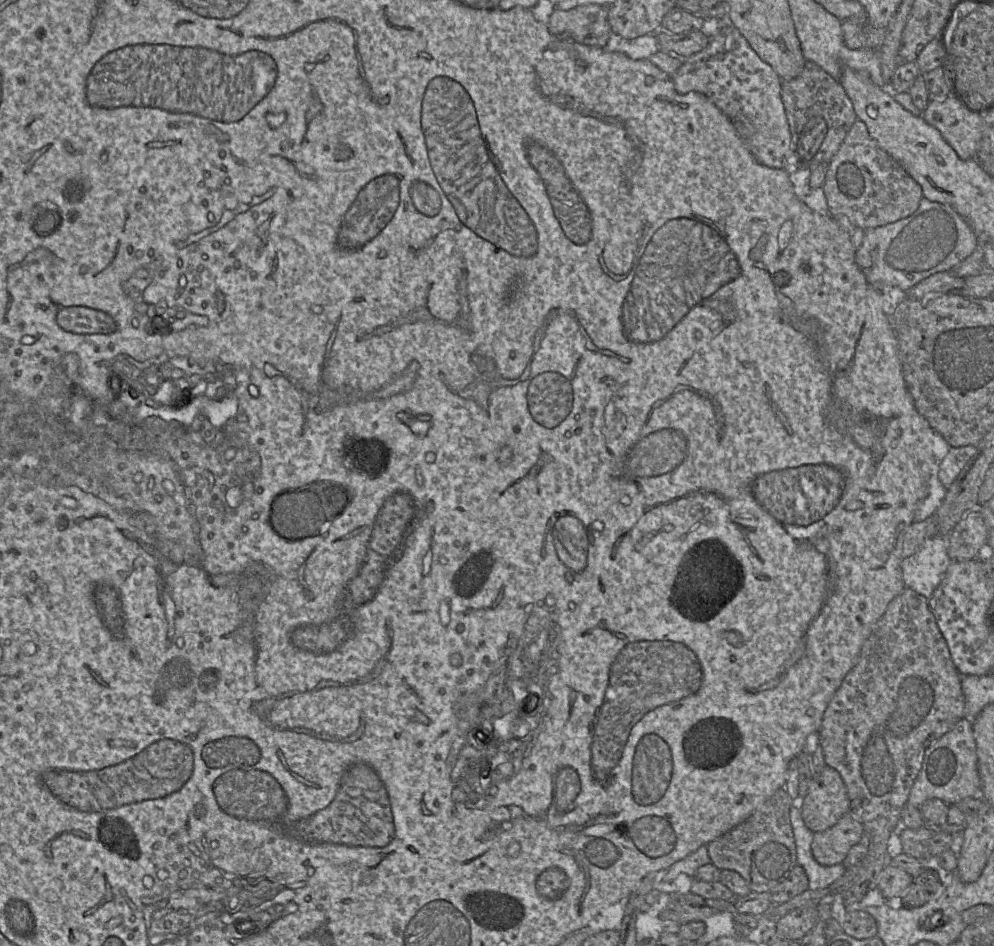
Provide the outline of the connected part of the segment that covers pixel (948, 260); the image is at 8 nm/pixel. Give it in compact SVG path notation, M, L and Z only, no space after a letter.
M924 196L912 215L864 230L855 261L868 283L880 292L890 286L908 291L933 274L950 271L970 256L978 245L976 234L955 209Z

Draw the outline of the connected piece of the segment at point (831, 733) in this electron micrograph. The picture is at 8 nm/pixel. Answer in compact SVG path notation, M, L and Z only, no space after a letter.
M905 587L889 602L885 612L876 623L867 640L864 642L857 663L846 674L841 685L832 696L824 712L821 727L819 729L819 743L823 750L826 765L839 772L847 788L850 800L850 812L863 825L864 834L869 841L867 854L861 863L856 867L847 870L847 873L853 873L853 879L851 880L849 887L841 893L847 911L849 911L850 907L853 907L860 902L872 887L876 887L875 879L880 872L890 864L891 857L888 854L888 840L892 831L898 831L899 826L901 825L901 813L907 804L911 788L920 773L925 750L933 742L949 732L959 720L964 718L964 710L965 698L961 687L961 676L954 666L947 643L940 632L935 616L929 607L928 599L911 588Z

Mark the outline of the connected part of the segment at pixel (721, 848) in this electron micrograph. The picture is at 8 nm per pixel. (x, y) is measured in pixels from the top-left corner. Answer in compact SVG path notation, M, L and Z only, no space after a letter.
M785 788L778 789L745 821L707 845L711 862L720 870L739 873L751 892L769 892L783 882L798 864L790 822L791 802Z

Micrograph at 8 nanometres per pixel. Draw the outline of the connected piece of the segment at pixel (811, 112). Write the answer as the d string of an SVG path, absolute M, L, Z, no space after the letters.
M806 61L799 76L782 81L781 97L792 136L790 165L812 169L819 163L830 162L857 120L852 101L839 80Z

